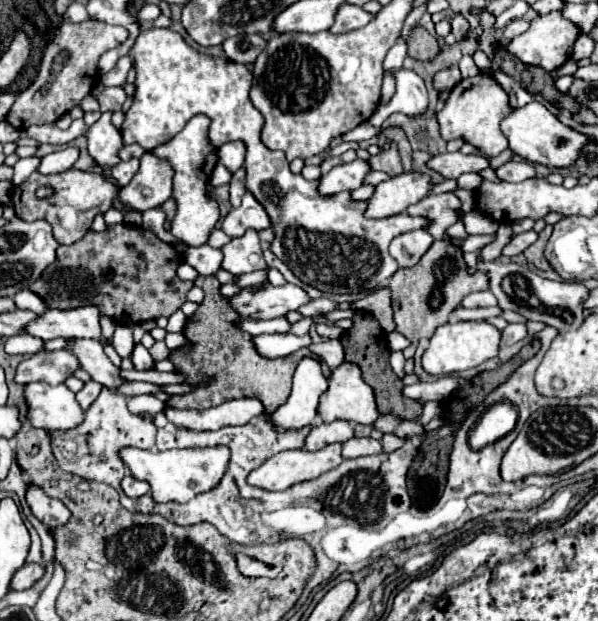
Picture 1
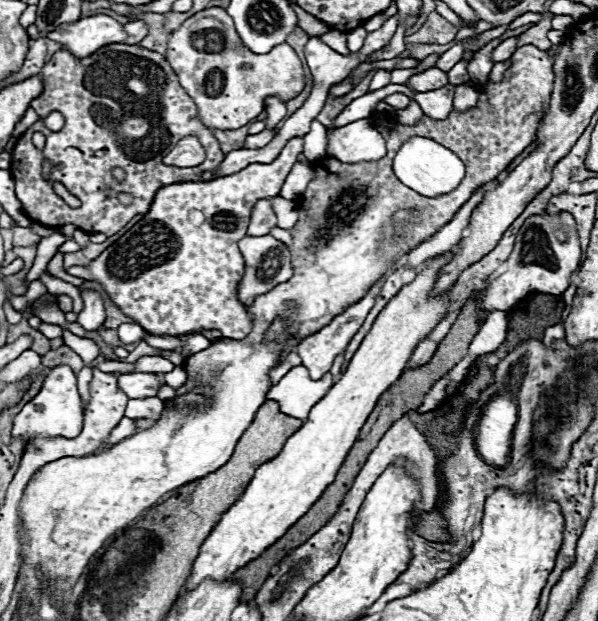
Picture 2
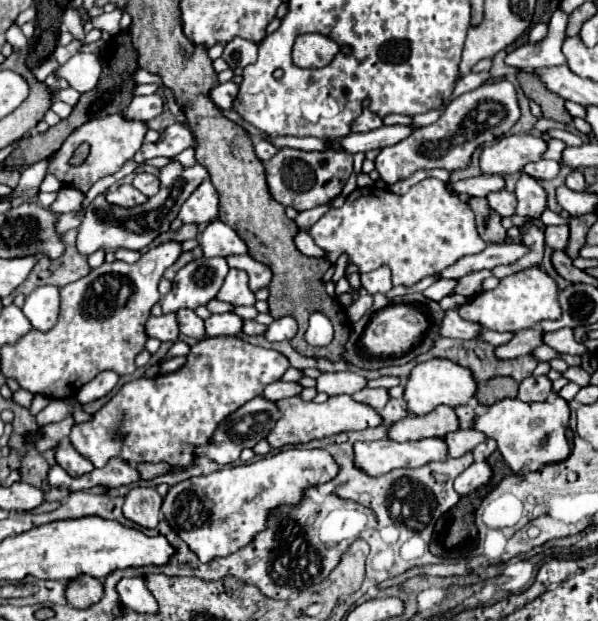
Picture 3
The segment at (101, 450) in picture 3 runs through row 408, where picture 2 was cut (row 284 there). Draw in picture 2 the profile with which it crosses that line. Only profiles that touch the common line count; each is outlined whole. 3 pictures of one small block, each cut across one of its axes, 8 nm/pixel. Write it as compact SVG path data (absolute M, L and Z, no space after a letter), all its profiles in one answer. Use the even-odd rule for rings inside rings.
M288 142L284 146L284 150L278 154L278 158L270 164L250 164L246 168L242 168L240 172L234 172L234 174L228 174L228 176L220 176L220 178L214 178L212 182L182 182L182 184L170 184L170 186L164 186L158 190L152 206L150 206L150 212L138 222L134 224L120 240L116 240L112 246L108 246L98 258L94 258L88 266L72 266L70 268L70 274L76 276L76 278L84 278L84 280L94 280L98 284L104 286L106 294L110 296L110 300L126 314L130 316L136 324L140 324L148 334L154 334L154 336L184 336L184 334L190 334L190 332L204 332L204 330L218 330L222 332L222 338L236 338L236 340L242 340L248 332L250 332L250 326L252 326L252 320L250 320L250 314L248 314L248 306L246 304L238 304L238 298L236 298L236 286L238 286L238 280L242 278L242 272L244 272L244 260L242 260L242 254L236 246L236 242L246 236L246 228L248 228L248 222L250 222L250 212L254 208L254 204L262 198L272 198L272 196L278 196L280 194L280 188L290 172L290 168L296 164L296 156L302 152L302 142Z

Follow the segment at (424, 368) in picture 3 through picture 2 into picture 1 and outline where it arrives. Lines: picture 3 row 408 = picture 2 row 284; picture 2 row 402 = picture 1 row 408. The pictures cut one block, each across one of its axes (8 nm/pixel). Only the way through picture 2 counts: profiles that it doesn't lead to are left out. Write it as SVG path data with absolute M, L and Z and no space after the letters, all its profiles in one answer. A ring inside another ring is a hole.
M344 362L332 370L328 388L318 404L322 422L348 420L356 424L372 424L380 414L372 388L362 380L356 364Z

